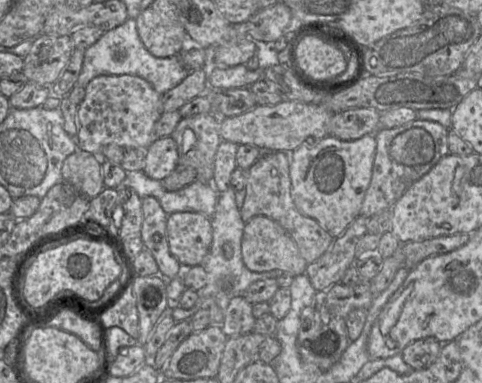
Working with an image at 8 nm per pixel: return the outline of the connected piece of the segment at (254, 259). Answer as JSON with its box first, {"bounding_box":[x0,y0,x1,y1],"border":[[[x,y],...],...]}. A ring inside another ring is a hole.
{"bounding_box":[241,215,308,276],"border":[[[264,215],[252,217],[245,223],[241,248],[243,262],[253,272],[282,270],[298,276],[305,273],[308,265],[288,232],[278,222]]]}

